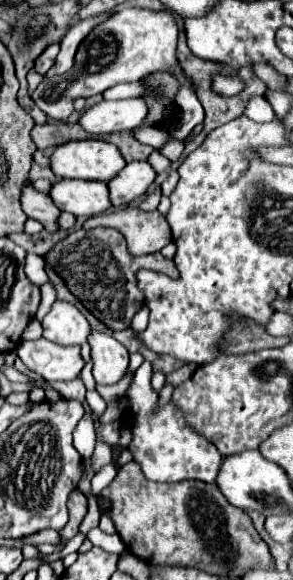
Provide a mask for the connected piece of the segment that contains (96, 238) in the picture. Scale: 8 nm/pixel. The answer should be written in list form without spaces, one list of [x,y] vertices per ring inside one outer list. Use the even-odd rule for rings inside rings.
[[[96,227],[96,229],[78,229],[70,233],[66,239],[58,241],[44,257],[46,265],[56,271],[70,289],[70,293],[108,329],[122,331],[130,327],[132,317],[142,309],[144,297],[136,287],[136,271],[152,269],[166,273],[172,279],[178,279],[178,269],[172,259],[166,259],[162,253],[134,257],[126,249],[126,239],[118,229]]]

